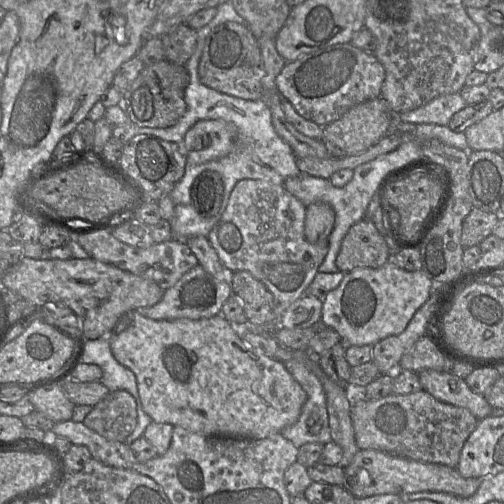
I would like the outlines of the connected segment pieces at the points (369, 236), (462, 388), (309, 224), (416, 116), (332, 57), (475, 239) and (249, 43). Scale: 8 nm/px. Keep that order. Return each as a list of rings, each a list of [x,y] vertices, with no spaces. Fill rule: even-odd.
[[[363,218],[352,225],[342,240],[336,265],[343,273],[356,268],[377,268],[390,261],[390,248],[375,224]]]
[[[422,370],[417,375],[423,391],[441,402],[469,410],[478,421],[494,414],[484,396],[472,392],[464,379],[436,370]]]
[[[314,202],[306,206],[305,238],[316,244],[329,239],[335,223],[335,211],[325,202]]]
[[[460,93],[446,94],[417,109],[400,113],[400,118],[405,123],[447,126],[452,116],[467,105]]]
[[[349,42],[325,46],[296,60],[286,61],[276,78],[276,84],[283,98],[288,100],[302,117],[325,126],[341,118],[352,107],[380,97],[385,76],[385,68],[374,53],[355,47]]]
[[[473,207],[462,225],[460,242],[463,248],[478,246],[486,237],[492,235],[499,214]]]
[[[234,21],[215,26],[205,39],[198,76],[202,84],[219,92],[247,100],[261,99],[265,69],[257,39],[250,28]]]

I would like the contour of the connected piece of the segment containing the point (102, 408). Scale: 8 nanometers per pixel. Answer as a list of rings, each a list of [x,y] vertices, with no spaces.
[[[125,390],[109,392],[92,407],[83,424],[104,438],[125,443],[137,426],[134,397]]]

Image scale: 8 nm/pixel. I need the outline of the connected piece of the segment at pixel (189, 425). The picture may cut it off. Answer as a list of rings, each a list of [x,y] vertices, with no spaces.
[[[129,311],[123,314],[114,326],[111,333],[110,348],[115,359],[135,374],[142,408],[152,421],[180,426],[194,433],[228,438],[266,438],[272,434],[281,433],[283,429],[297,422],[307,399],[305,391],[283,362],[257,351],[248,342],[242,340],[233,330],[229,321],[221,314],[199,320],[153,320],[141,315],[138,311]]]

